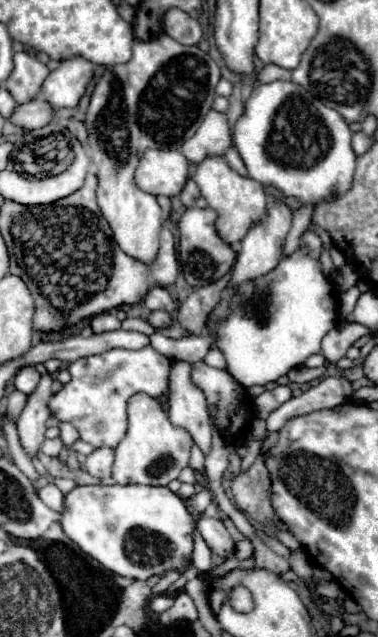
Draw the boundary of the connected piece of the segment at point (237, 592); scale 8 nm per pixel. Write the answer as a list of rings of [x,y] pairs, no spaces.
[[[235,586],[229,594],[229,600],[231,600],[233,610],[237,610],[237,612],[253,610],[253,598],[251,598],[249,590],[245,590],[245,586]]]

